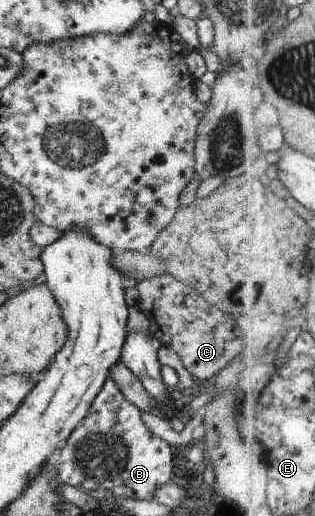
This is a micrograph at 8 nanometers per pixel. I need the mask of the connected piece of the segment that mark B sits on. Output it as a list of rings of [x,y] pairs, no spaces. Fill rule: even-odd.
[[[107,377],[92,400],[88,413],[81,422],[77,423],[53,455],[46,460],[46,464],[50,464],[53,468],[59,482],[69,484],[81,491],[93,492],[101,488],[111,490],[114,496],[121,499],[151,499],[155,489],[168,483],[172,471],[176,471],[173,463],[175,458],[169,445],[147,431],[139,414],[140,410],[130,403],[120,393],[116,383]]]

